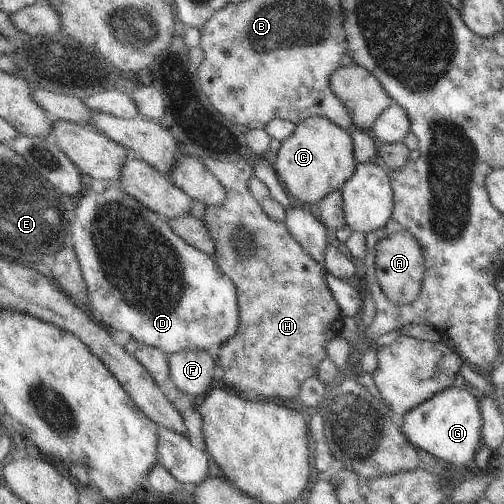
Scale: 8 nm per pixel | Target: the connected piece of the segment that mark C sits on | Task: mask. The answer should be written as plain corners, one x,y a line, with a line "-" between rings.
309,117
300,122
282,142
276,154
276,164
273,164
286,193
315,209
328,194
341,190
357,166
350,134
351,130
344,131
325,117

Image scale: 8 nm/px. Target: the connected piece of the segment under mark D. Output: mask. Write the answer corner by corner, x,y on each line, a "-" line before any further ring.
112,186
108,190
98,193
92,189
88,190
83,198
80,197
75,214
75,220
70,224
72,228
70,245
76,252
77,260
86,282
88,299
90,300
89,310
92,312
94,319
104,322
112,329
130,333
132,338
137,340
139,344
160,348
166,356
187,349
206,349
214,358
218,357
222,344
236,333
239,324
239,309
235,285
227,275
224,275
224,272
218,267
215,260
210,259
208,254
197,250
194,246
190,246
185,239
182,239
169,226
169,222
165,218
156,215
136,198
130,197
120,186

